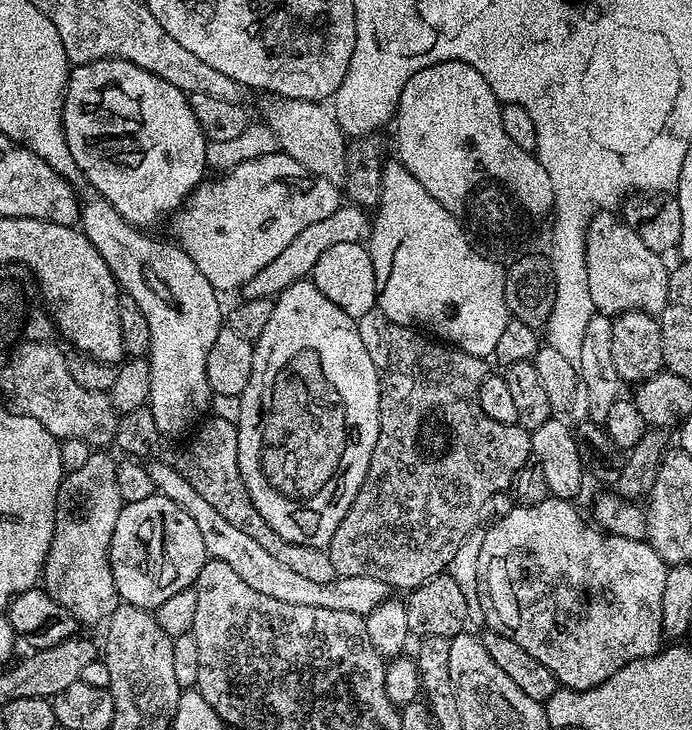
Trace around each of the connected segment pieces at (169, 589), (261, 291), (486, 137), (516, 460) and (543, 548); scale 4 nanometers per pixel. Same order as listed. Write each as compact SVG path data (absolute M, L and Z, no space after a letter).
M157 494L144 499L143 502L130 502L123 505L109 547L109 562L112 564L114 582L117 584L118 594L123 603L155 610L159 604L166 602L166 598L178 594L178 590L193 587L207 559L209 554L202 542L198 525L194 523L194 518L190 518L186 510L170 502L170 498Z
M341 203L340 208L334 210L334 214L330 214L330 218L322 218L322 222L314 222L310 226L306 226L306 230L302 230L302 234L298 234L298 238L294 238L294 242L290 242L290 246L286 246L286 250L282 250L282 254L278 254L278 258L274 258L274 262L270 262L270 266L262 266L262 270L258 270L258 274L254 274L254 278L250 278L250 282L244 284L243 299L253 300L263 296L269 298L279 296L287 288L294 286L294 282L311 277L314 262L318 262L318 258L322 258L322 254L326 254L326 250L331 250L342 242L364 244L371 233L372 220L369 213L365 209L359 208L357 204Z
M461 60L426 66L404 84L394 117L395 155L405 170L422 182L430 198L446 206L450 213L462 213L462 197L472 180L480 180L480 168L512 184L532 212L554 208L550 174L542 170L533 153L522 150L502 130L501 107L486 78Z
M403 324L392 325L390 330L390 362L387 368L383 369L380 381L378 442L374 442L374 454L370 458L366 478L362 478L362 486L358 490L350 510L346 510L346 518L342 518L338 530L334 530L334 538L329 542L326 549L330 562L334 562L334 570L337 576L381 576L390 578L393 589L411 590L417 588L419 584L426 583L430 578L441 575L447 569L448 563L454 558L454 554L458 554L458 546L462 546L462 542L466 542L470 533L477 531L478 525L481 523L479 515L485 501L491 495L511 489L518 470L529 463L532 456L532 437L529 429L521 428L519 424L494 422L494 418L490 418L486 414L486 410L482 410L480 387L484 379L490 375L488 363L489 361L485 357L471 356L461 352L458 348L449 346L447 343L437 342L415 327Z
M549 498L537 504L514 507L512 512L493 523L484 532L482 551L478 553L478 578L480 579L480 601L484 611L484 624L491 631L510 638L510 642L518 642L522 650L526 650L533 658L538 658L538 662L542 662L542 666L546 666L546 670L554 674L557 685L571 688L574 692L585 692L606 682L610 674L618 674L622 666L643 656L654 656L661 651L663 644L660 643L665 643L666 640L662 630L662 589L666 587L669 565L665 564L663 558L652 549L652 545L644 540L611 536L609 532L591 523L588 525L580 517L580 512L574 505L575 503L567 500Z

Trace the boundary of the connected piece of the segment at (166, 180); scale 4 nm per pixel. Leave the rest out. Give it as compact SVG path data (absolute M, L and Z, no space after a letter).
M95 60L89 64L75 65L68 73L68 89L64 92L64 133L66 134L66 146L70 146L70 154L74 154L74 162L78 162L80 175L91 187L110 202L110 206L127 224L135 228L148 230L151 224L156 224L160 219L177 211L187 200L188 196L205 179L208 163L206 162L206 150L208 140L204 135L198 118L194 118L194 110L190 106L188 96L178 86L170 86L158 74L150 74L150 70L142 70L142 66L134 66L134 62L125 60Z

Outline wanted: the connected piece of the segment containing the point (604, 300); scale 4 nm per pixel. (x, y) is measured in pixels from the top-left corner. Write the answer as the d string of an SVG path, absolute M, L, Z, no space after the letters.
M608 210L597 211L586 229L584 249L586 250L586 282L590 286L590 302L599 315L613 318L622 312L651 312L659 314L668 305L669 265L664 265L665 257L661 253L650 250L630 226L612 217Z

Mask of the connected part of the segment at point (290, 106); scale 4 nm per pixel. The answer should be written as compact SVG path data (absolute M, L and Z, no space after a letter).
M276 98L268 108L266 123L274 130L279 151L285 152L294 162L306 166L315 176L326 178L340 186L346 178L346 150L348 140L340 129L335 115L324 109L323 103L314 100L285 100Z

